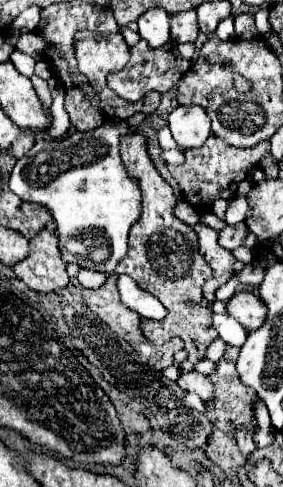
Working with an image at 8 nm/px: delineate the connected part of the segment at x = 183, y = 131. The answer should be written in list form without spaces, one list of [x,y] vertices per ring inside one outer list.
[[[178,105],[168,115],[168,127],[174,141],[184,149],[200,147],[210,137],[210,117],[198,105]]]

